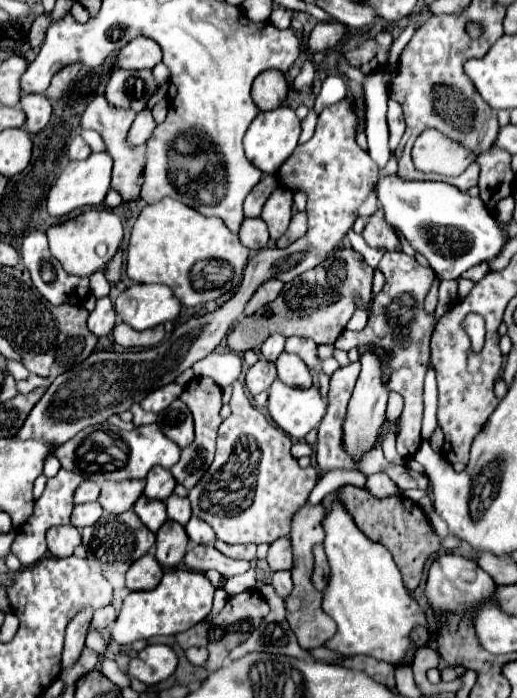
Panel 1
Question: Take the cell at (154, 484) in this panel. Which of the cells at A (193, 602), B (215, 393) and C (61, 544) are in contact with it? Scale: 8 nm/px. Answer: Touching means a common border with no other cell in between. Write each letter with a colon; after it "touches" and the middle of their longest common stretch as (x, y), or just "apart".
A: apart
B: touches (173, 477)
C: apart

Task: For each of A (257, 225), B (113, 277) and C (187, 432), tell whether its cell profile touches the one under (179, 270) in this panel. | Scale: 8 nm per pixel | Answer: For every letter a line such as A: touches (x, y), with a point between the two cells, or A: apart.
A: touches (244, 244)
B: touches (123, 264)
C: apart

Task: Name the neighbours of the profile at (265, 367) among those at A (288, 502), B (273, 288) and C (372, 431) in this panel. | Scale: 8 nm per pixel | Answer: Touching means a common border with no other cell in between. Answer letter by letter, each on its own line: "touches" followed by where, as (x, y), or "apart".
A: touches (247, 390)
B: apart
C: apart

